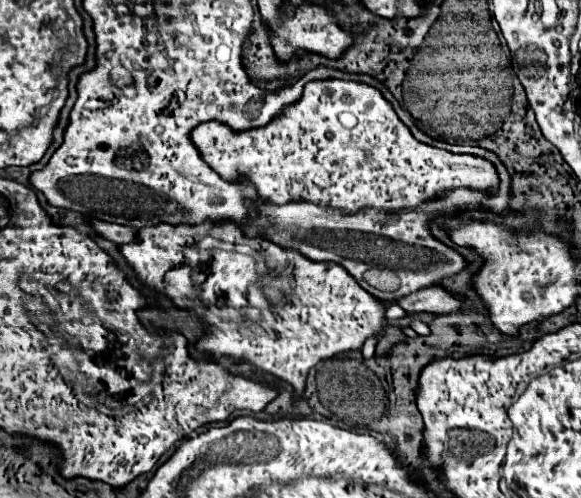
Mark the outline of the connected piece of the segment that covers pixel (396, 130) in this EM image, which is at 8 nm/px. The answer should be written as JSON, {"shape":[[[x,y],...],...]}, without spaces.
{"shape":[[[348,80],[308,82],[300,102],[288,106],[274,122],[270,122],[270,126],[234,136],[234,132],[226,130],[220,122],[206,122],[194,128],[192,138],[204,162],[218,170],[218,174],[224,178],[246,174],[258,192],[276,205],[290,200],[308,200],[320,206],[342,208],[346,212],[366,206],[398,210],[434,200],[440,192],[456,186],[482,190],[496,190],[498,186],[496,168],[488,160],[470,154],[452,154],[418,142],[376,88]]]}

